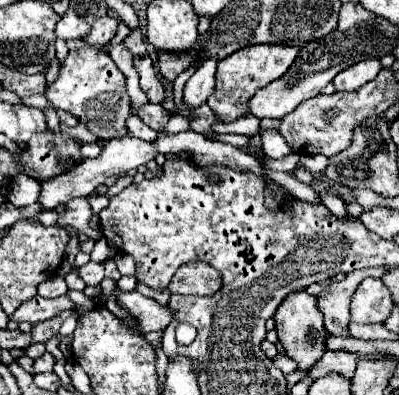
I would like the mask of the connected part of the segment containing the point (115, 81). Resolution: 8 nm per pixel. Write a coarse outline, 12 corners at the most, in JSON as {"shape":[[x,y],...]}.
{"shape":[[95,48],[69,52],[47,100],[101,140],[127,134],[125,76]]}

